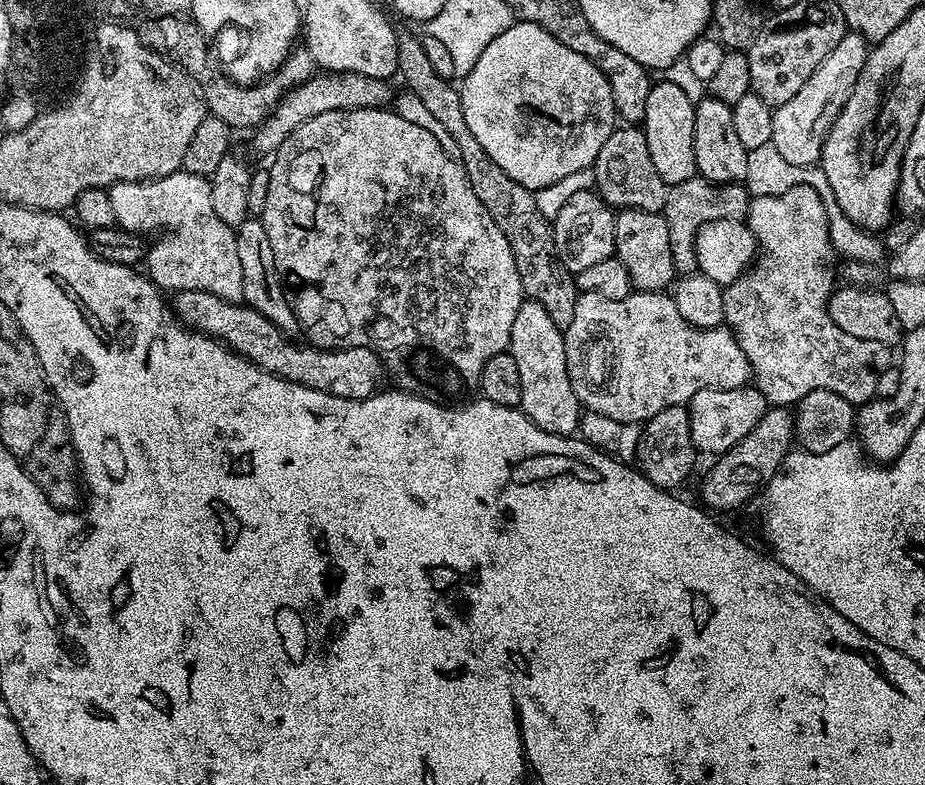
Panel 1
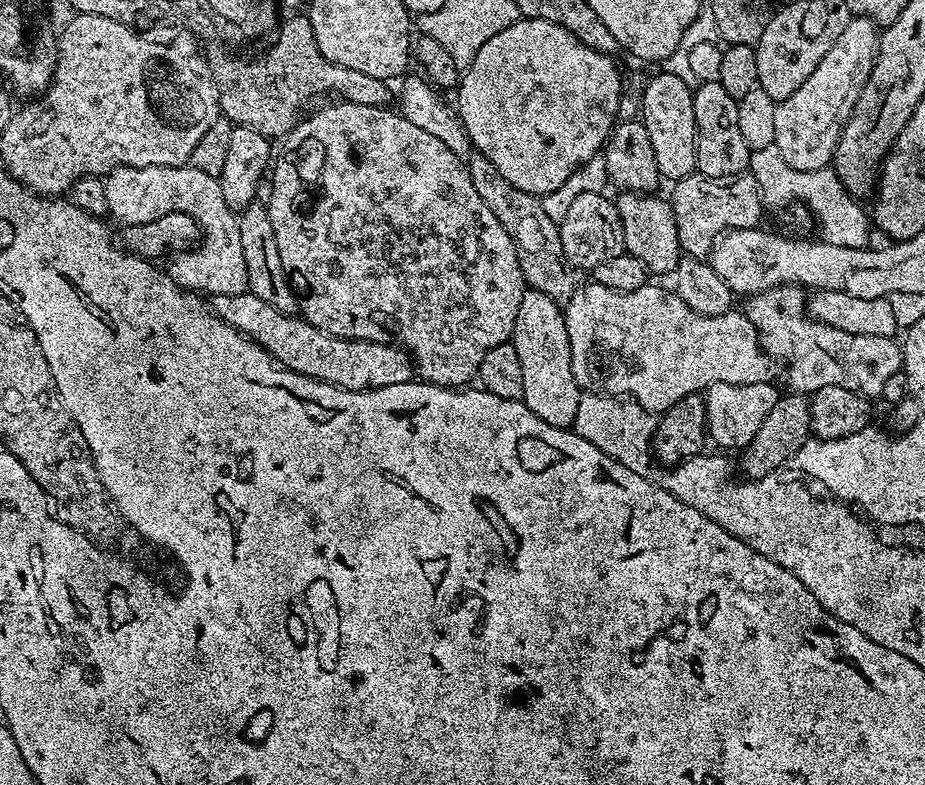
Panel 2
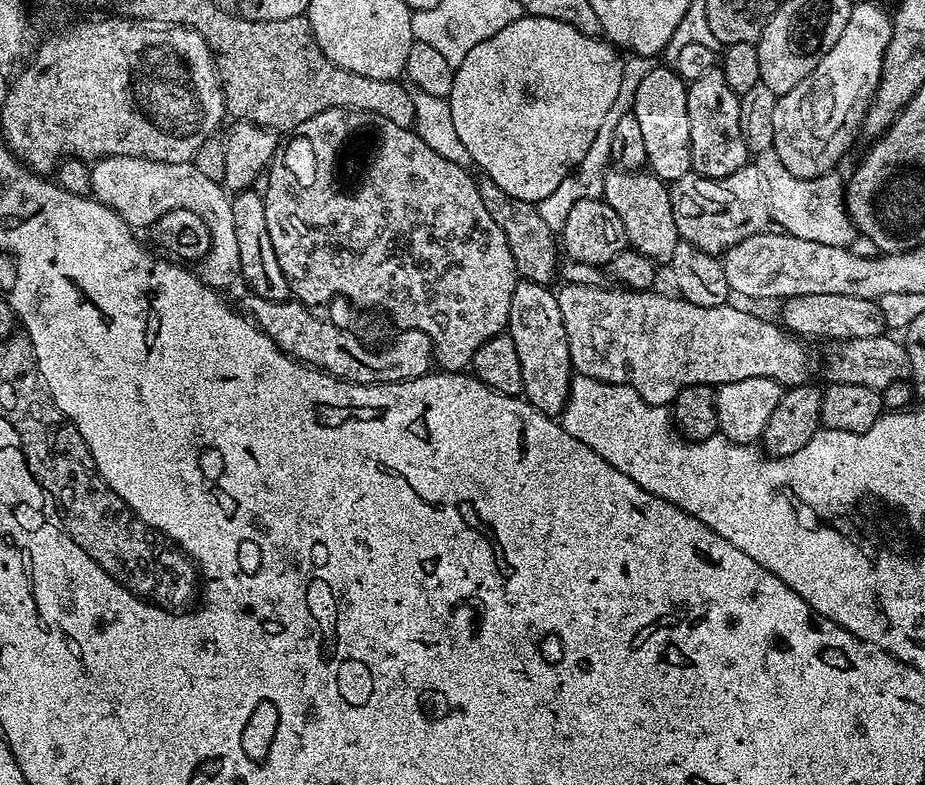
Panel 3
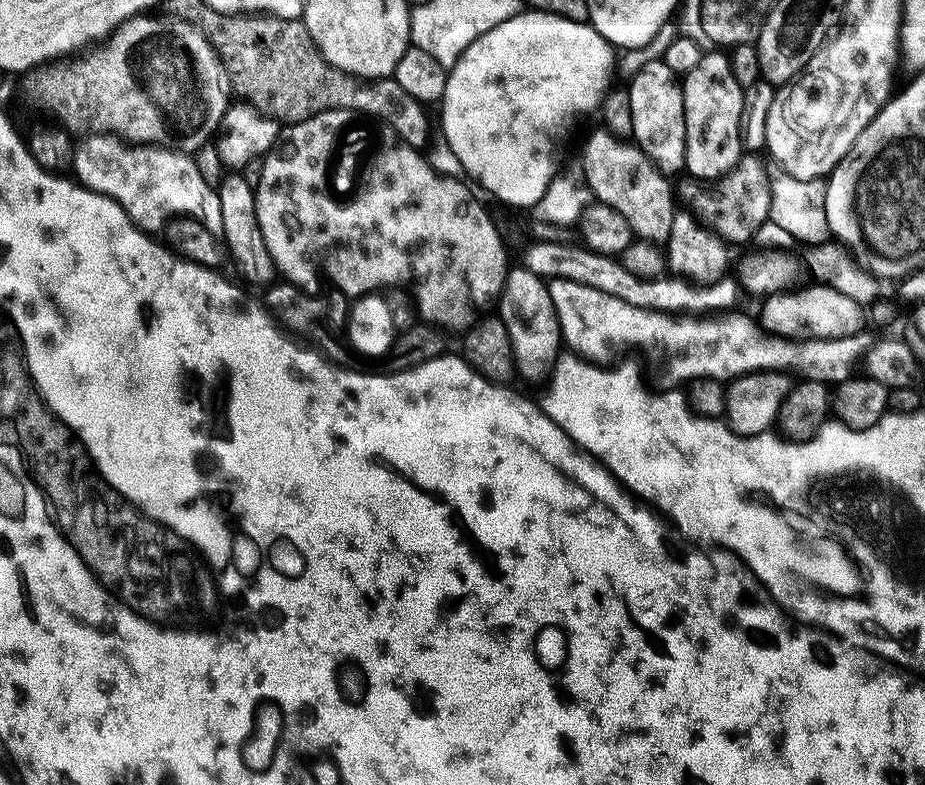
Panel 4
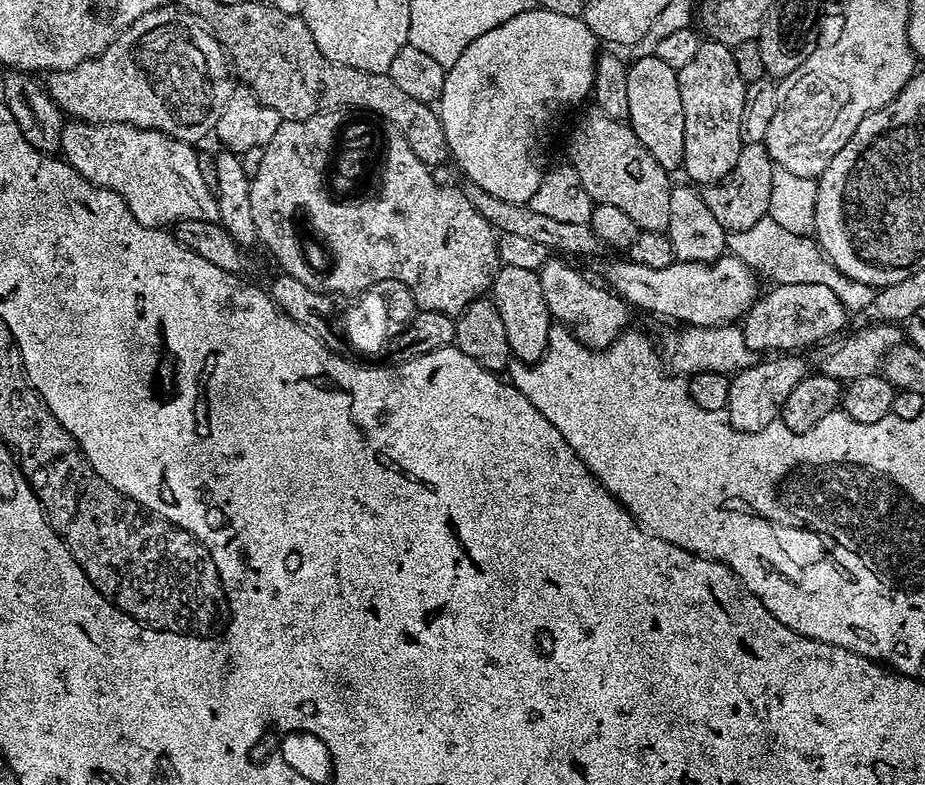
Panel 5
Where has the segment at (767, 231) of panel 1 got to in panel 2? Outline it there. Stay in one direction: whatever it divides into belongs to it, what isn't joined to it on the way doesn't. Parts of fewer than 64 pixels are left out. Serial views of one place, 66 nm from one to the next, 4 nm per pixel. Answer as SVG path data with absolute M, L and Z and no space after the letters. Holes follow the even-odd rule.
M781 286L758 292L746 300L746 315L756 327L764 352L788 367L788 384L792 387L789 389L796 394L811 394L822 386L842 386L842 390L879 398L890 374L901 371L901 345L891 336L846 334L846 330L812 319L806 314L804 295L803 287Z

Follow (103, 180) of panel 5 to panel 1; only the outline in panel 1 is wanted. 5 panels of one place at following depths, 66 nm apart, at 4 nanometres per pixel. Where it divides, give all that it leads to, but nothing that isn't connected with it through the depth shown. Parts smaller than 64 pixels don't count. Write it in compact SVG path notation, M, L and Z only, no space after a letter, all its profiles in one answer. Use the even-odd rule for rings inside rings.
M181 170L157 180L113 184L107 193L119 227L137 234L164 232L160 241L146 252L146 275L157 288L172 294L202 290L223 300L240 302L244 291L236 229L214 214L214 205L210 203L211 185L209 177Z

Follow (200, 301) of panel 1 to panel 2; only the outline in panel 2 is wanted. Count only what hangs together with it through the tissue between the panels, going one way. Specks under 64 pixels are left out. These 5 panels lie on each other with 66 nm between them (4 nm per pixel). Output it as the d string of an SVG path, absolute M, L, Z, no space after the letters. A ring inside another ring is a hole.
M247 291L233 296L213 296L210 300L210 311L235 332L243 333L249 340L264 348L281 368L288 368L291 372L333 384L347 392L364 392L367 388L406 384L414 376L414 365L409 353L395 343L384 344L383 339L340 340L337 336L331 336L310 326L299 315L278 310L270 302L262 302L262 298L258 298L253 292Z

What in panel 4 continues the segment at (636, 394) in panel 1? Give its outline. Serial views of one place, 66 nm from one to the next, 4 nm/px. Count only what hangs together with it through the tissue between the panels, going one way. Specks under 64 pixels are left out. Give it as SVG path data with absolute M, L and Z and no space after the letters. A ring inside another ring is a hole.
M549 279L547 286L569 353L589 364L608 366L627 348L637 348L652 363L664 386L684 386L698 378L731 382L746 373L760 371L796 372L801 379L837 384L853 375L852 368L855 364L857 367L874 343L868 330L842 339L790 340L765 331L753 317L736 310L723 314L656 312L579 282Z

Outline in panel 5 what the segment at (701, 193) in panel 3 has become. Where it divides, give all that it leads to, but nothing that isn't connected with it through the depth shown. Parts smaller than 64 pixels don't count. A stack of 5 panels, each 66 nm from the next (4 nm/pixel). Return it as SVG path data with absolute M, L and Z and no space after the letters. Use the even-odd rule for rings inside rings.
M744 144L732 175L727 180L721 180L719 184L709 184L703 189L704 204L724 227L725 233L750 230L759 219L768 215L773 167L772 159L768 157L768 149L763 144Z

